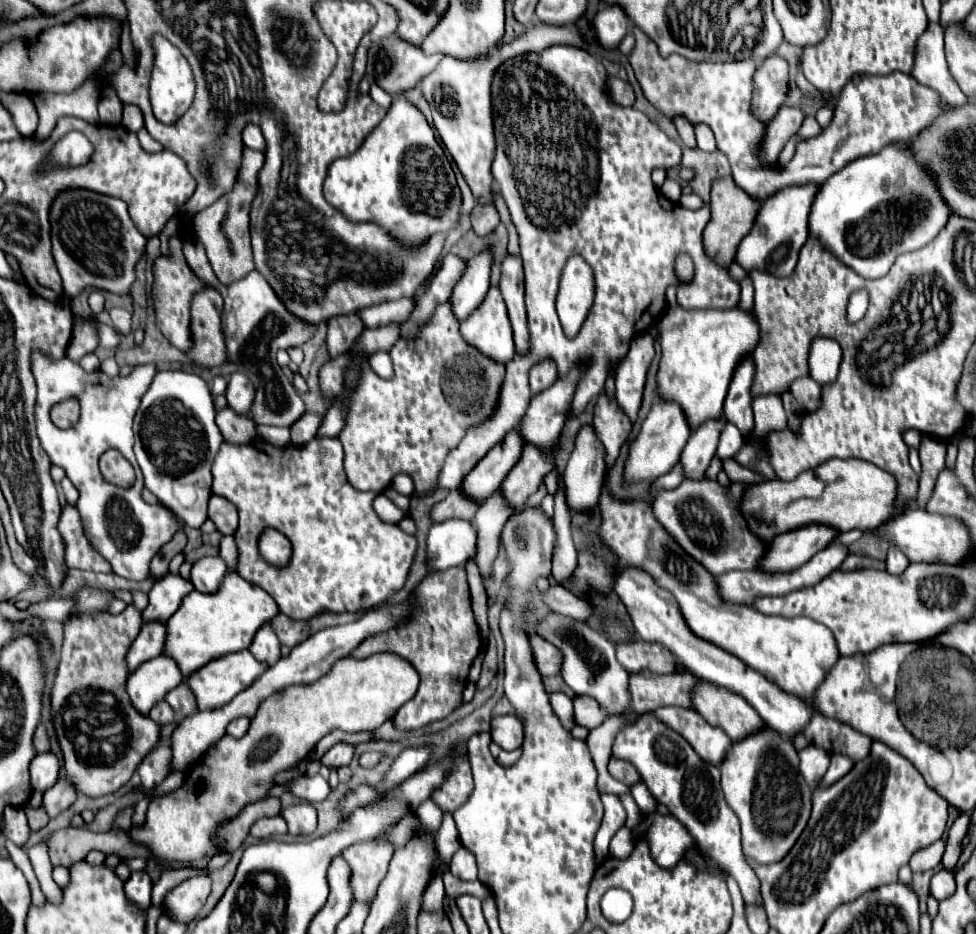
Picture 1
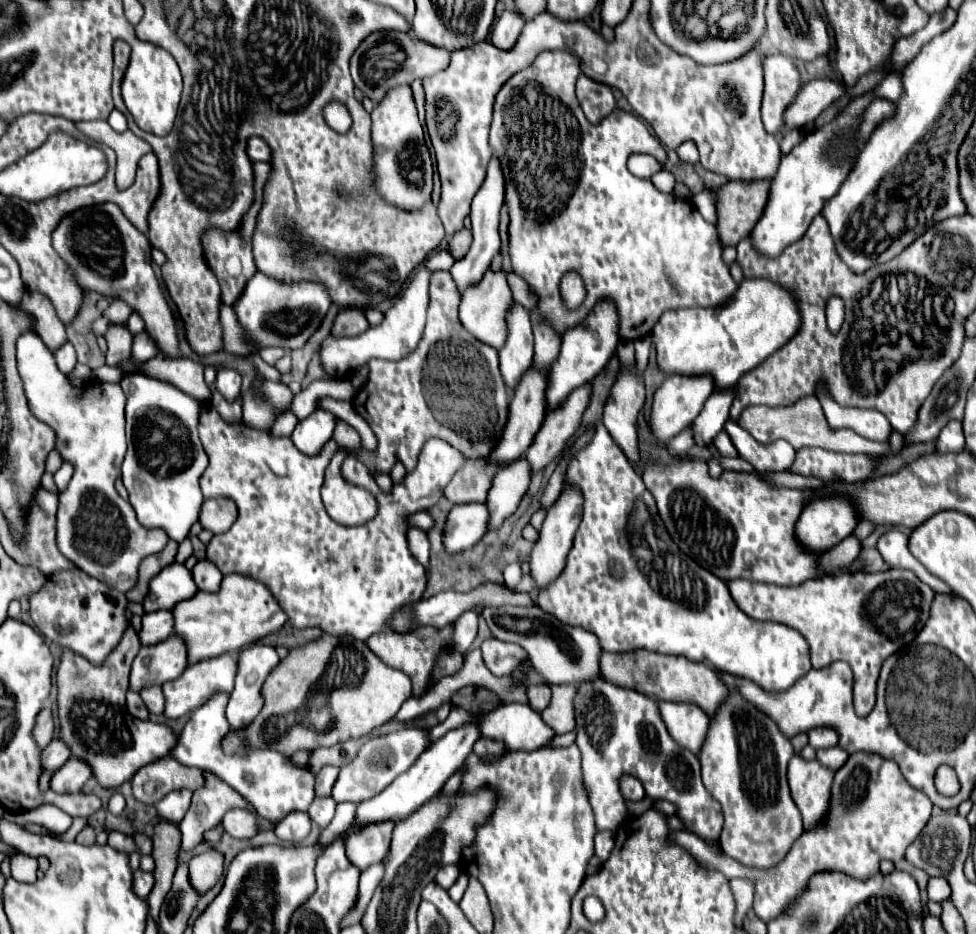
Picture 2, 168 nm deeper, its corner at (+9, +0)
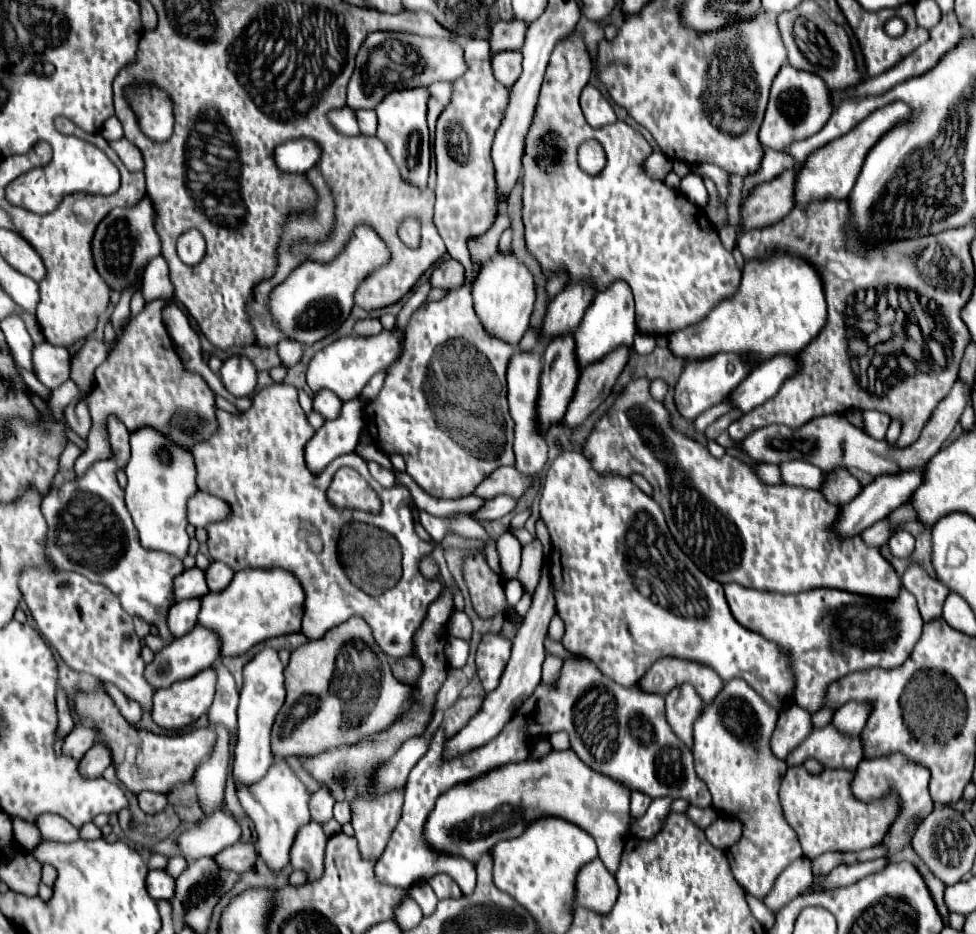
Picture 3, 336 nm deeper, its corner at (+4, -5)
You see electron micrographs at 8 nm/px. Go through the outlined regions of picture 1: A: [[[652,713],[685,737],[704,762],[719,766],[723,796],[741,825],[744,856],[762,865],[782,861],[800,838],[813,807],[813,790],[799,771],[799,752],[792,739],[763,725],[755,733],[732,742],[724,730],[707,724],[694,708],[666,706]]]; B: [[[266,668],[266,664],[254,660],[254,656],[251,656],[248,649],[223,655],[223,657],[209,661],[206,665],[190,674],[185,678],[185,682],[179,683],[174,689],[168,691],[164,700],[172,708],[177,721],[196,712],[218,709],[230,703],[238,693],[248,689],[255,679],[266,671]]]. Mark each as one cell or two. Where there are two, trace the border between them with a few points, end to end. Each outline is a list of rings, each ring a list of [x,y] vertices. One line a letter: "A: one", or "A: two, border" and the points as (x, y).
A: two, border (732, 742), (725, 754), (719, 765)
B: two, border (185, 682), (185, 685), (193, 695), (194, 707), (197, 711)

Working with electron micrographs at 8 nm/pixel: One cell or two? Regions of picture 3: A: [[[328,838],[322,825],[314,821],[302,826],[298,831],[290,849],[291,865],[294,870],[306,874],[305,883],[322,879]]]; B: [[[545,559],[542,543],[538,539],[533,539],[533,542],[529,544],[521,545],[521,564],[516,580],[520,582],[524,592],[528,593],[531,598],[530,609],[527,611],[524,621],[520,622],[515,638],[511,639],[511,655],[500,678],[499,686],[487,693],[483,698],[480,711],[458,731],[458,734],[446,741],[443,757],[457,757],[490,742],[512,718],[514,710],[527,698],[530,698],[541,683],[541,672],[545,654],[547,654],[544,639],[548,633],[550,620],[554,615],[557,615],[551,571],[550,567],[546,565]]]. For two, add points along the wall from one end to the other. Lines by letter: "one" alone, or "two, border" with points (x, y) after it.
A: one
B: two, border (545, 563), (539, 571), (538, 582), (532, 599)

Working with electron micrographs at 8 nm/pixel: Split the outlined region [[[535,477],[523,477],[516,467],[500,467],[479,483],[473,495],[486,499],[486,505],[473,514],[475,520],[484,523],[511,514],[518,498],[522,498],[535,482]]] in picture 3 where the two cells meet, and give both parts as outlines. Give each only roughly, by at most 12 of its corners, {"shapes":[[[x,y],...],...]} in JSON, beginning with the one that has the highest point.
{"shapes":[[[500,467],[473,495],[522,498],[535,482],[516,467]],[[499,494],[473,516],[481,523],[511,514],[517,498]]]}

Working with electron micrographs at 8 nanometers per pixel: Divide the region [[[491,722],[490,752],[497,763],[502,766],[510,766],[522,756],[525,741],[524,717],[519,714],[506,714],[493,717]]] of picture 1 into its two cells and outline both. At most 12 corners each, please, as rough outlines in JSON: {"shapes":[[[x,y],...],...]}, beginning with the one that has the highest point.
{"shapes":[[[493,717],[492,742],[502,750],[523,748],[524,717]],[[492,742],[489,749],[497,763],[510,766],[522,756],[522,748],[502,750]]]}

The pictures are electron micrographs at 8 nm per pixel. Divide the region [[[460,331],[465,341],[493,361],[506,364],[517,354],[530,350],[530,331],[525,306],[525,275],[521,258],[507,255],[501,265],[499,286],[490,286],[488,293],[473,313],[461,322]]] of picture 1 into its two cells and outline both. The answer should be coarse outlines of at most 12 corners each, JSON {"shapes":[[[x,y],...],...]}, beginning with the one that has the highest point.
{"shapes":[[[507,255],[500,292],[507,305],[514,350],[527,354],[530,331],[521,258]],[[499,286],[461,322],[469,345],[506,364],[517,355]]]}

